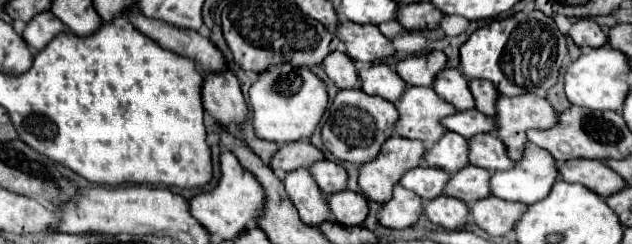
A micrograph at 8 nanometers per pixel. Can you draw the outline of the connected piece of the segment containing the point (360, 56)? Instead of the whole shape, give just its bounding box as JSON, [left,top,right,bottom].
[337,21,395,61]

